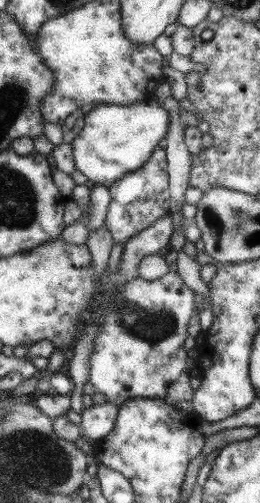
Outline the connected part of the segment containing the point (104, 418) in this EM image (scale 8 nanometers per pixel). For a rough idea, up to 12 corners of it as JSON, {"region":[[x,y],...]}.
{"region":[[106,401],[83,409],[83,438],[98,441],[112,430],[118,407]]}

